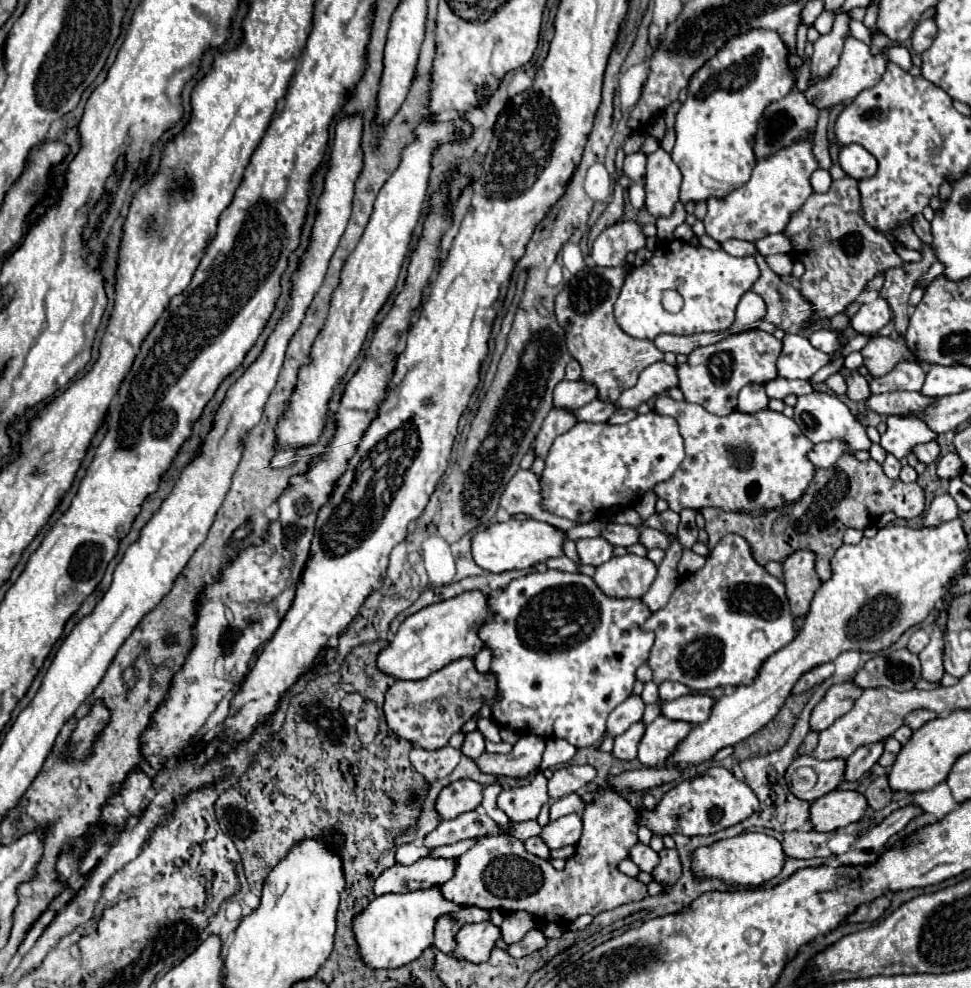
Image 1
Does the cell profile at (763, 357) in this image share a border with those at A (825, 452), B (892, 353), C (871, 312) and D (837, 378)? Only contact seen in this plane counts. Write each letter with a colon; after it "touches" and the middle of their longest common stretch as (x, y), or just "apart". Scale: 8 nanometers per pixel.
A: apart
B: apart
C: apart
D: apart

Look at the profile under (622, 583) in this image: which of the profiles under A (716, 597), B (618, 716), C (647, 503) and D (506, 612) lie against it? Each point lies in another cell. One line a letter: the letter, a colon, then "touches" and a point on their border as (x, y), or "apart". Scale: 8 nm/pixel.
A: apart
B: apart
C: apart
D: touches (612, 597)

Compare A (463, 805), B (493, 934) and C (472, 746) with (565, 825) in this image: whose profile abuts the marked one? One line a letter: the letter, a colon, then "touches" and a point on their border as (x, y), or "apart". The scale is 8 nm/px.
A: apart
B: apart
C: apart

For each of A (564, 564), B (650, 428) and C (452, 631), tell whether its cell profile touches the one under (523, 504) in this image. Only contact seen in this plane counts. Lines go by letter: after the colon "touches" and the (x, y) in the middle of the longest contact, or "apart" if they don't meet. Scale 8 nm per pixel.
A: apart
B: touches (550, 512)
C: apart

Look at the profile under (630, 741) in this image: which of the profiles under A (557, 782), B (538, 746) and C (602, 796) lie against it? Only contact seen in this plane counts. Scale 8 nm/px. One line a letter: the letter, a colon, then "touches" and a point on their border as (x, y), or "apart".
A: apart
B: apart
C: apart

